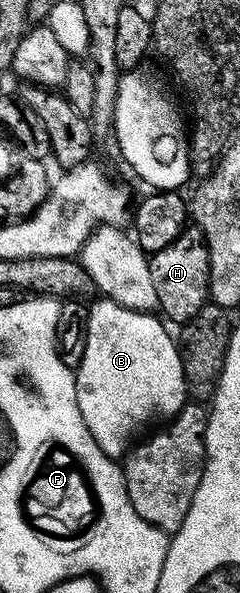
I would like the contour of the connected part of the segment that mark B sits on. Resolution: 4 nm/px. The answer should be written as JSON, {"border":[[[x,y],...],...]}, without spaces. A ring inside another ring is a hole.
{"border":[[[100,299],[96,306],[93,304],[89,308],[86,355],[82,355],[80,368],[75,370],[78,411],[82,411],[82,419],[86,419],[86,427],[90,427],[90,435],[94,435],[94,443],[102,447],[107,457],[123,458],[133,444],[132,436],[143,425],[148,425],[151,421],[171,419],[186,404],[189,391],[184,384],[182,359],[177,342],[173,334],[172,337],[168,334],[167,327],[169,328],[159,316],[127,309],[117,301]]]}

